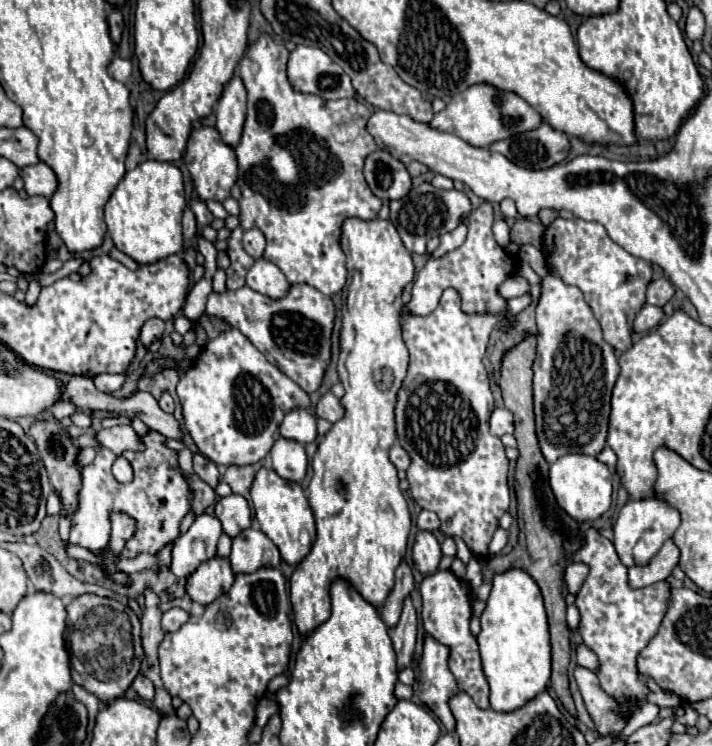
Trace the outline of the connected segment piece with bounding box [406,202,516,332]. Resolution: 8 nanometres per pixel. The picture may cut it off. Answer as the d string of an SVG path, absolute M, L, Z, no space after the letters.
M482 202L476 210L470 212L468 216L468 236L466 242L444 254L442 258L430 258L426 266L416 274L414 286L412 286L412 300L406 304L406 310L412 314L426 316L428 312L436 310L440 296L446 288L454 288L460 294L462 300L462 310L466 314L496 314L500 318L500 328L506 332L512 324L514 318L508 316L508 304L506 300L498 294L498 286L510 278L510 274L516 268L516 262L510 254L506 254L494 240L492 236L492 224L494 224L494 210L488 202Z

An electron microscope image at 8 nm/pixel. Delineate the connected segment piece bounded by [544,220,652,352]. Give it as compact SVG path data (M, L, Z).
M554 220L546 232L544 232L544 248L546 248L546 260L548 268L558 274L566 284L578 286L584 292L584 298L588 300L590 308L594 310L596 320L602 326L604 340L618 352L624 352L630 348L630 336L632 336L632 320L640 306L644 304L646 286L652 280L652 264L646 260L640 260L624 248L620 248L616 242L610 240L608 232L604 232L602 224L586 222L586 220Z

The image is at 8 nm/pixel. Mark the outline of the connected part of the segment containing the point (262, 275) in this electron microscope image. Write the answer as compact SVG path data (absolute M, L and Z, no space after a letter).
M264 258L260 262L254 262L254 266L250 268L246 276L246 286L272 300L284 298L290 290L290 284L286 276L280 272L280 268Z

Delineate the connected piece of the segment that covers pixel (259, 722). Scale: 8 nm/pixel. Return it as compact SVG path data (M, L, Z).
M263 697L257 705L255 724L258 727L263 728L267 724L270 717L278 712L278 704L266 697Z

